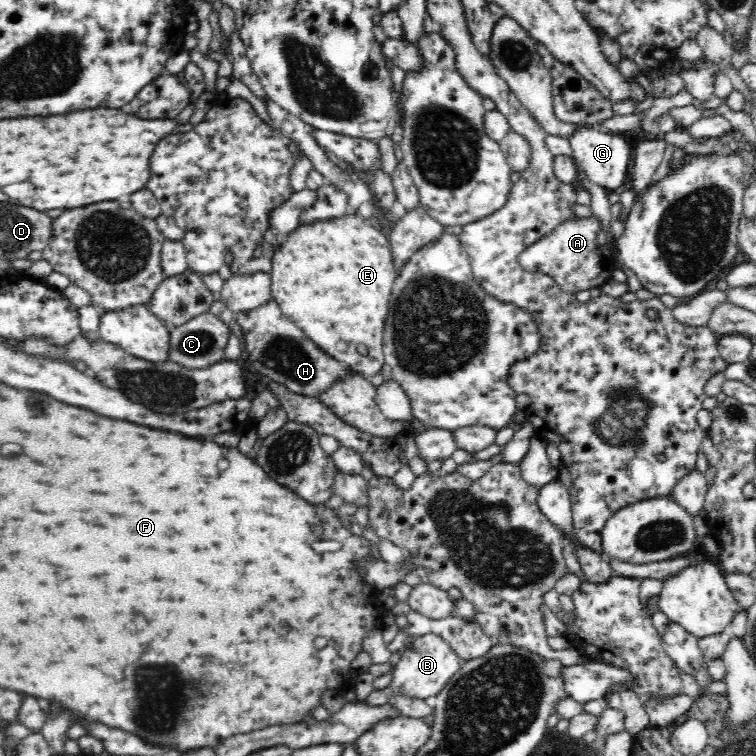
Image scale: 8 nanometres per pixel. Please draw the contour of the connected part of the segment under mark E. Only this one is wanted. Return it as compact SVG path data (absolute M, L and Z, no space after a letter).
M346 214L332 221L299 225L288 234L284 244L275 247L270 272L271 294L282 312L326 354L370 378L385 363L382 338L398 273L394 262L388 237L366 217Z

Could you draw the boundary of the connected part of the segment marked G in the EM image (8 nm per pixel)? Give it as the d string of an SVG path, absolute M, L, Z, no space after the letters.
M580 125L569 138L569 143L573 152L573 158L577 161L577 166L583 170L587 178L611 191L620 191L624 188L624 182L628 178L628 162L632 160L632 152L628 142L616 132L607 133Z

